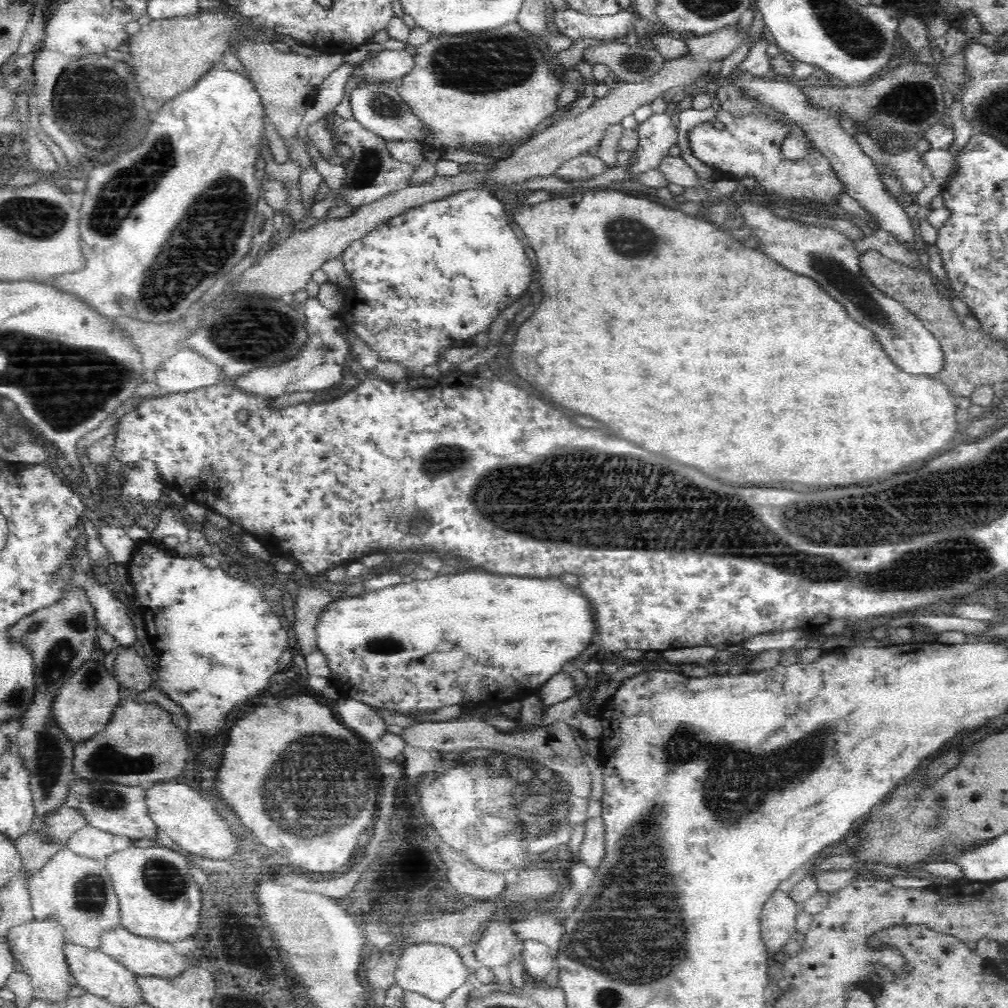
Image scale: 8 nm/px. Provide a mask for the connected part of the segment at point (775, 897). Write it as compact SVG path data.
M776 890L764 906L761 938L768 952L780 953L796 930L798 904L787 894Z

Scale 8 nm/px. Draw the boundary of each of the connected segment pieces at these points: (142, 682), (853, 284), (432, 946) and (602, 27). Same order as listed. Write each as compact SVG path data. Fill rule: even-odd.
M116 645L113 670L114 679L129 694L142 694L148 688L155 686L144 660L140 657L140 654L136 653L134 646L122 647Z
M755 202L739 205L746 227L755 231L751 243L788 270L813 278L834 300L842 304L852 320L874 334L884 354L896 368L914 376L930 376L934 380L942 376L947 356L940 341L904 305L872 288L872 283L860 274L859 254L853 241L832 229L781 219L764 205Z
M422 941L408 945L396 961L397 968L393 976L400 987L435 1001L441 1001L452 990L462 986L471 978L457 950L451 945L436 941Z
M570 8L558 11L555 16L555 24L560 33L572 40L596 38L611 42L628 34L634 22L635 18L629 11L620 12L616 16L598 17L584 15Z

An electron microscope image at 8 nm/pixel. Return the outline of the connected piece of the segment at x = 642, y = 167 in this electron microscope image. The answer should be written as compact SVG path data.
M654 113L638 125L638 147L635 148L637 162L627 168L624 181L636 181L637 176L650 169L657 169L670 149L677 145L678 133L673 122L668 122L664 113Z

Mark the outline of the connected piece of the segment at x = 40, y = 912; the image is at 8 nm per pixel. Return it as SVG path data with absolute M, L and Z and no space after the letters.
M64 848L26 883L33 921L54 920L60 924L65 945L100 952L104 936L123 928L117 894L104 864L98 860L78 856Z

